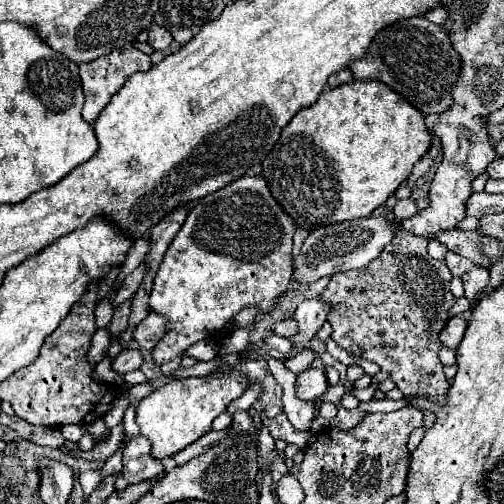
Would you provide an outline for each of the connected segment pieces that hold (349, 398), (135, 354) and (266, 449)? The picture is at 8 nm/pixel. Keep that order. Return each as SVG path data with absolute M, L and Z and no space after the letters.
M346 380L346 382L343 382L345 386L345 393L344 396L342 396L341 404L343 407L345 407L348 410L357 408L360 401L352 394L350 393L350 388L352 387L352 384Z
M126 348L112 360L112 370L118 374L126 374L138 370L140 364L142 364L142 352L136 348Z
M262 426L262 428L260 428L260 456L262 456L264 460L268 460L270 456L274 456L274 454L272 454L272 446L274 446L272 434L270 434L268 426Z

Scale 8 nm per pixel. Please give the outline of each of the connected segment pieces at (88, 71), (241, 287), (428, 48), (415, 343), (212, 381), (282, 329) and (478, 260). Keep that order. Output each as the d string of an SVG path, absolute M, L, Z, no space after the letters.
M122 48L122 50L110 52L108 56L96 58L96 60L86 62L86 64L80 64L78 68L80 68L80 78L82 78L82 90L84 90L84 96L86 96L86 104L84 104L84 110L82 110L84 120L94 124L98 114L108 106L108 102L124 86L124 82L134 72L146 72L150 66L152 66L150 56L146 56L144 52L140 52L136 48Z
M240 176L240 180L234 180L228 184L228 188L220 188L220 192L204 196L204 200L196 200L180 234L176 234L166 250L166 256L154 278L154 288L150 292L150 310L166 316L168 320L164 338L160 338L152 350L154 364L162 366L198 340L212 340L216 346L220 346L232 332L234 316L248 306L258 308L258 318L270 314L278 306L280 296L284 296L292 280L294 228L296 224L272 198L264 178L260 176Z
M424 16L400 20L380 32L366 56L350 64L356 80L378 80L408 100L424 116L446 112L452 106L452 88L460 78L460 54L452 48L448 30Z
M400 230L392 242L382 250L382 254L358 270L348 270L334 274L322 292L324 300L334 304L328 322L332 326L332 340L348 350L352 356L370 360L380 366L380 370L388 372L394 380L396 388L404 396L420 396L428 398L438 406L446 404L446 394L450 382L442 374L442 362L438 360L438 352L442 348L440 332L444 330L450 308L456 298L450 292L450 270L444 260L434 260L428 254L428 240L418 238L406 230Z
M218 374L216 378L184 378L168 382L156 388L152 394L142 398L136 406L136 422L140 434L152 442L152 456L156 460L164 460L174 456L188 444L202 438L212 430L212 420L220 416L226 406L242 396L246 390L246 378L240 374Z
M288 318L288 320L278 322L274 326L274 332L278 332L278 336L286 336L286 338L294 336L294 332L296 332L296 320L294 318Z
M454 228L454 230L448 230L448 232L440 232L436 240L440 240L442 244L446 244L448 250L458 252L464 258L472 260L476 266L490 268L494 262L484 254L484 250L482 250L482 238L484 236L478 230L464 232L460 228Z

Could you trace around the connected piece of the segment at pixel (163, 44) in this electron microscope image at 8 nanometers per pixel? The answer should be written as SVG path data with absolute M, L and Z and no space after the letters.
M152 24L150 26L150 38L148 38L148 44L154 48L154 50L166 50L166 48L170 48L172 46L172 34L168 34L168 30L164 30L164 28L160 28L160 26L156 26L156 24Z

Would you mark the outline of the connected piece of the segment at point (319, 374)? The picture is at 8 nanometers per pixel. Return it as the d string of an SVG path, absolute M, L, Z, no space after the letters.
M304 370L296 378L296 396L300 396L300 400L318 400L326 390L324 370Z

